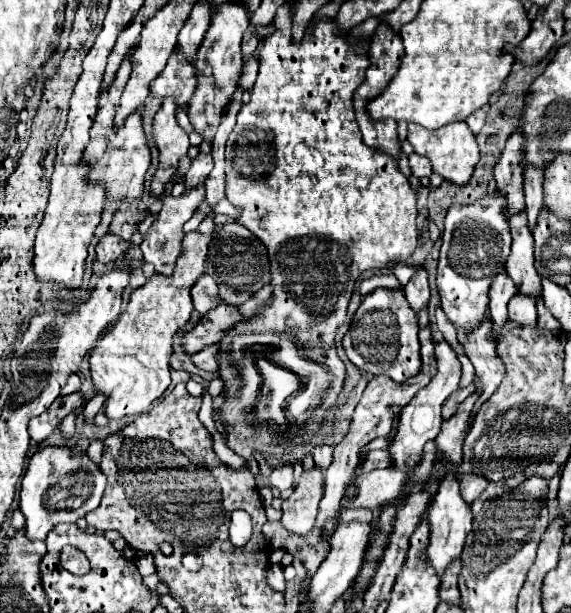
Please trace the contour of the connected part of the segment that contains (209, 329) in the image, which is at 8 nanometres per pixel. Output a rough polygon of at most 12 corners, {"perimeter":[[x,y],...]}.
{"perimeter":[[222,303],[182,333],[182,349],[194,355],[220,341],[244,317]]}

